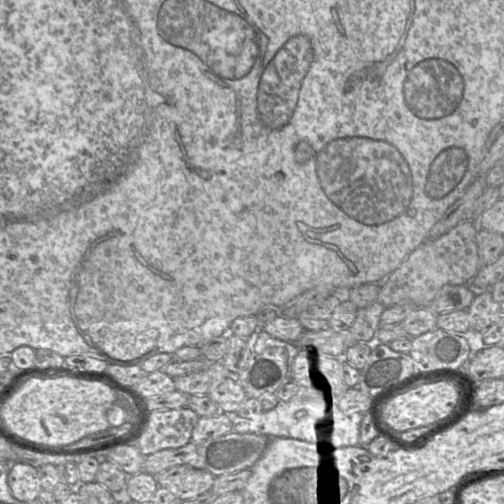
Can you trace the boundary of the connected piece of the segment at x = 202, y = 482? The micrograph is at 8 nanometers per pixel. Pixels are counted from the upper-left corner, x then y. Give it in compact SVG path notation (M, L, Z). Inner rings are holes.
M181 465L155 475L160 487L166 488L181 501L192 500L210 491L215 477L204 470Z

